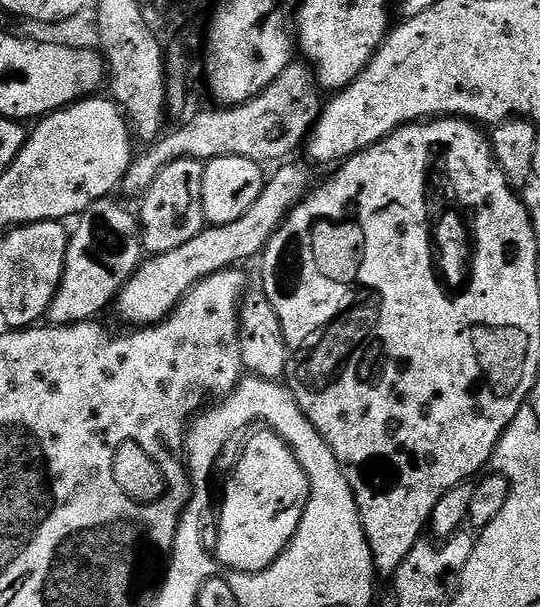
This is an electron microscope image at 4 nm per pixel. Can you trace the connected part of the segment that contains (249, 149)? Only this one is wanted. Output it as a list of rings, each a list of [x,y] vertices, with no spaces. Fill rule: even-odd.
[[[295,60],[251,102],[242,106],[202,110],[192,115],[183,126],[176,127],[171,134],[163,133],[157,142],[149,143],[147,150],[150,151],[147,154],[139,153],[131,161],[124,179],[125,185],[130,185],[135,196],[141,196],[146,193],[152,180],[156,180],[156,176],[168,168],[168,164],[181,158],[195,158],[197,162],[205,164],[224,156],[240,156],[259,164],[281,163],[289,159],[286,157],[297,146],[299,149],[305,143],[306,135],[322,113],[324,98],[321,96],[314,71],[309,65]]]

